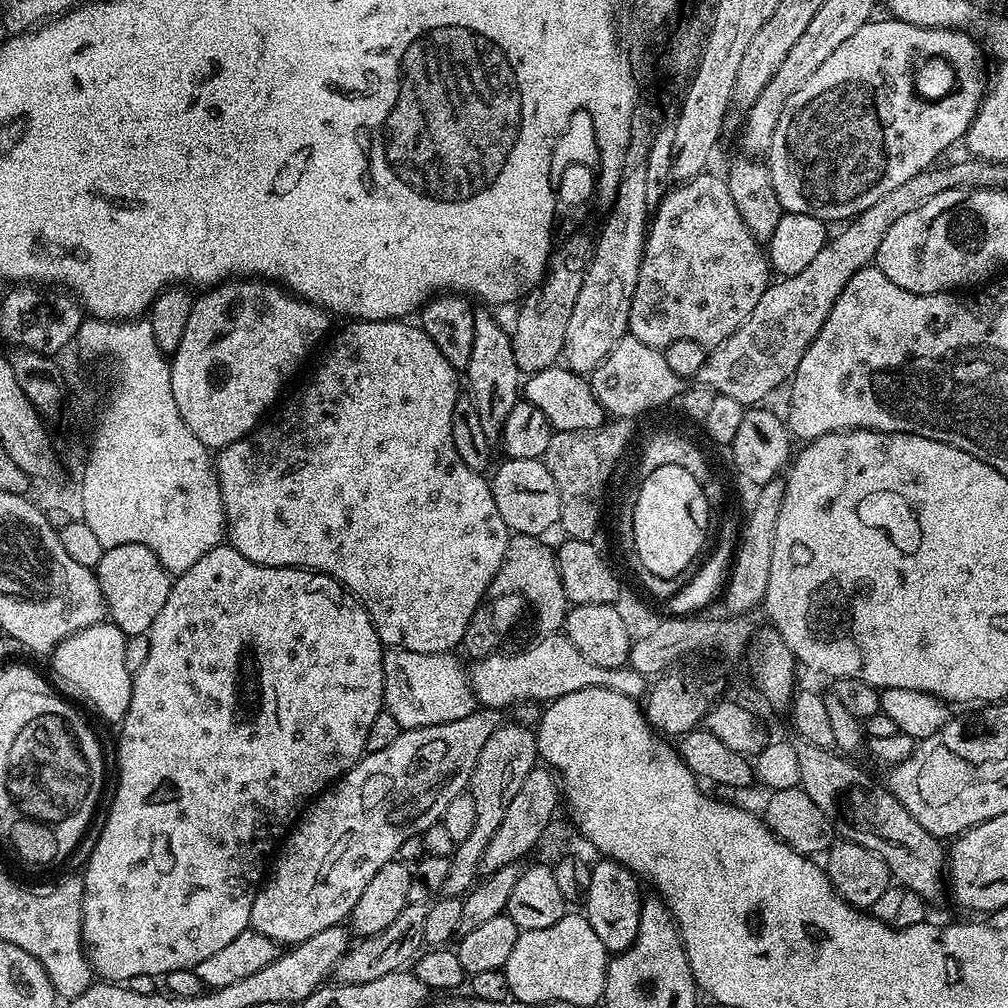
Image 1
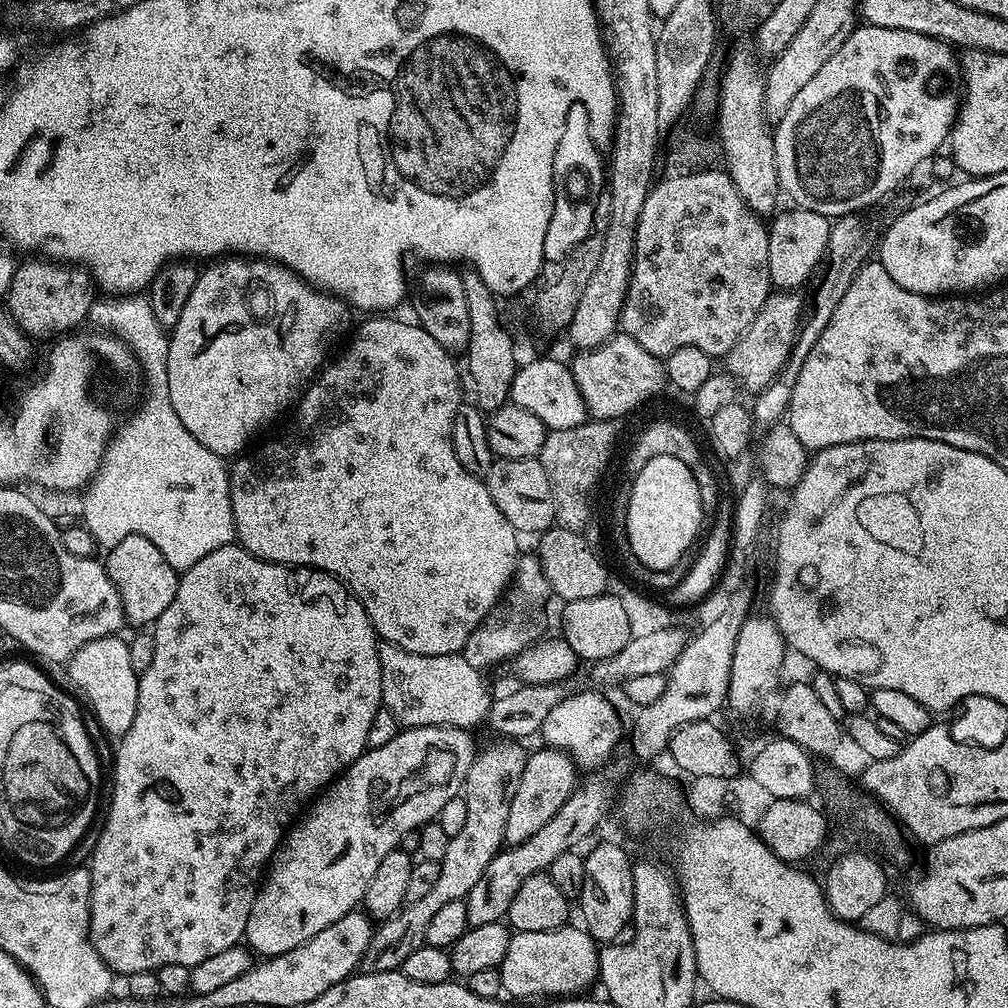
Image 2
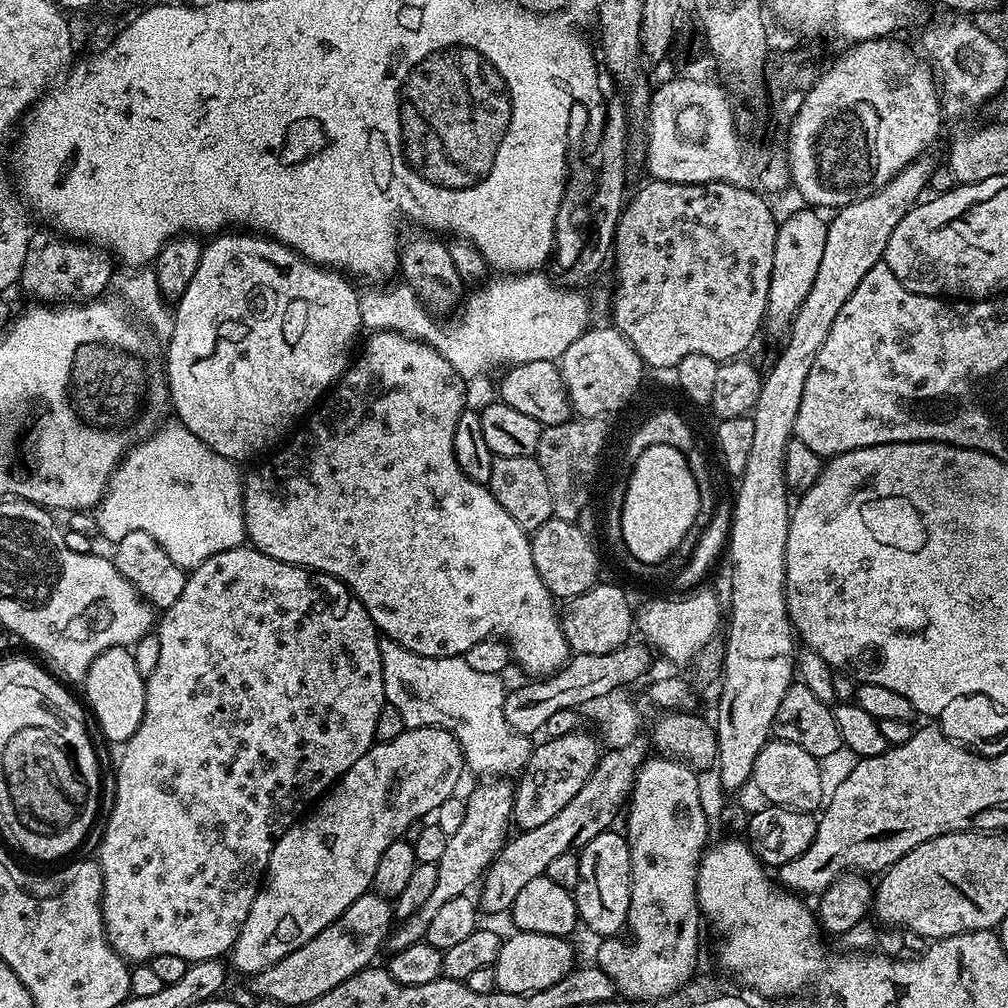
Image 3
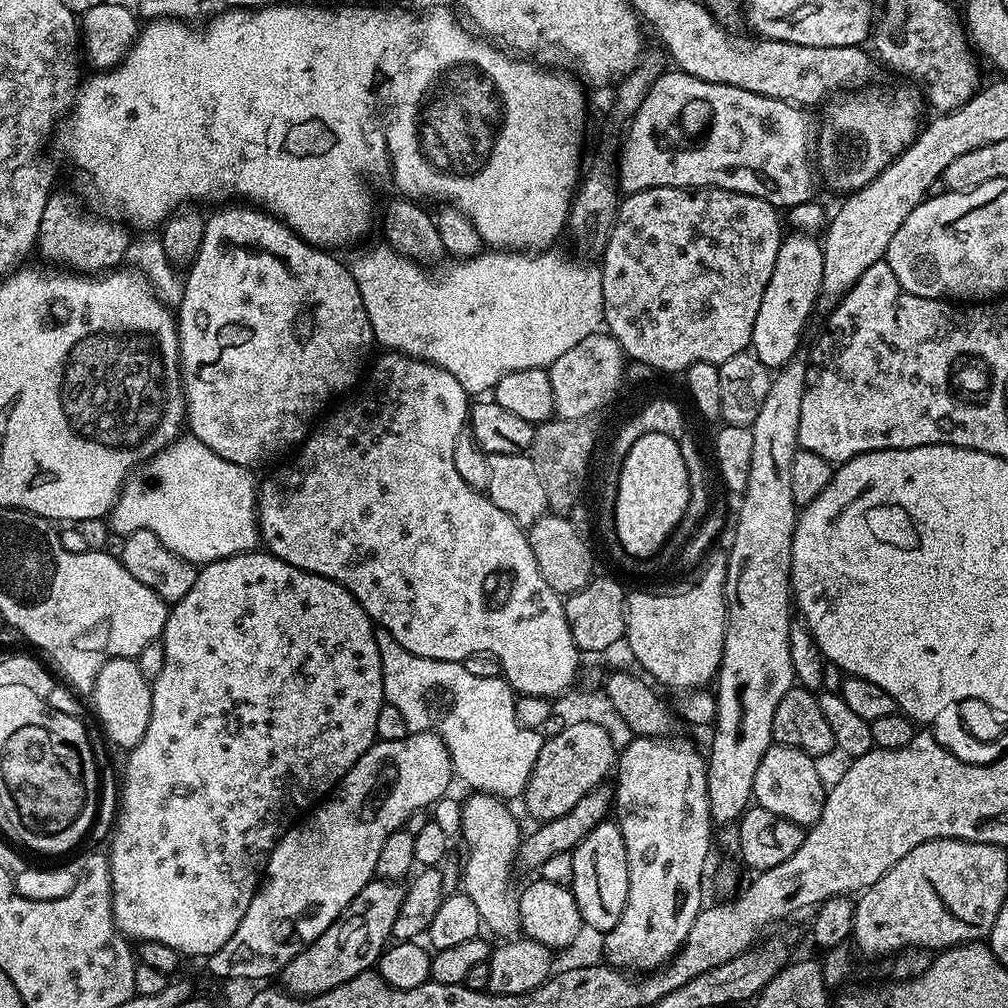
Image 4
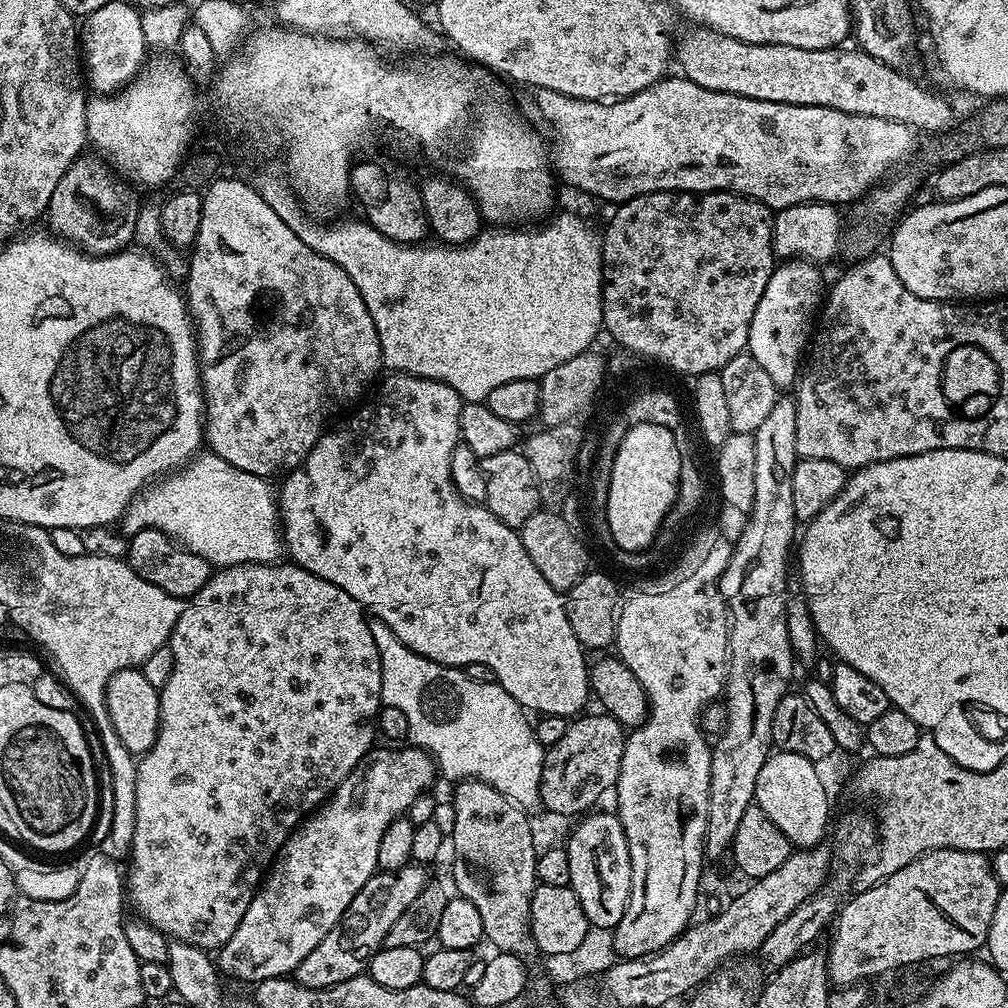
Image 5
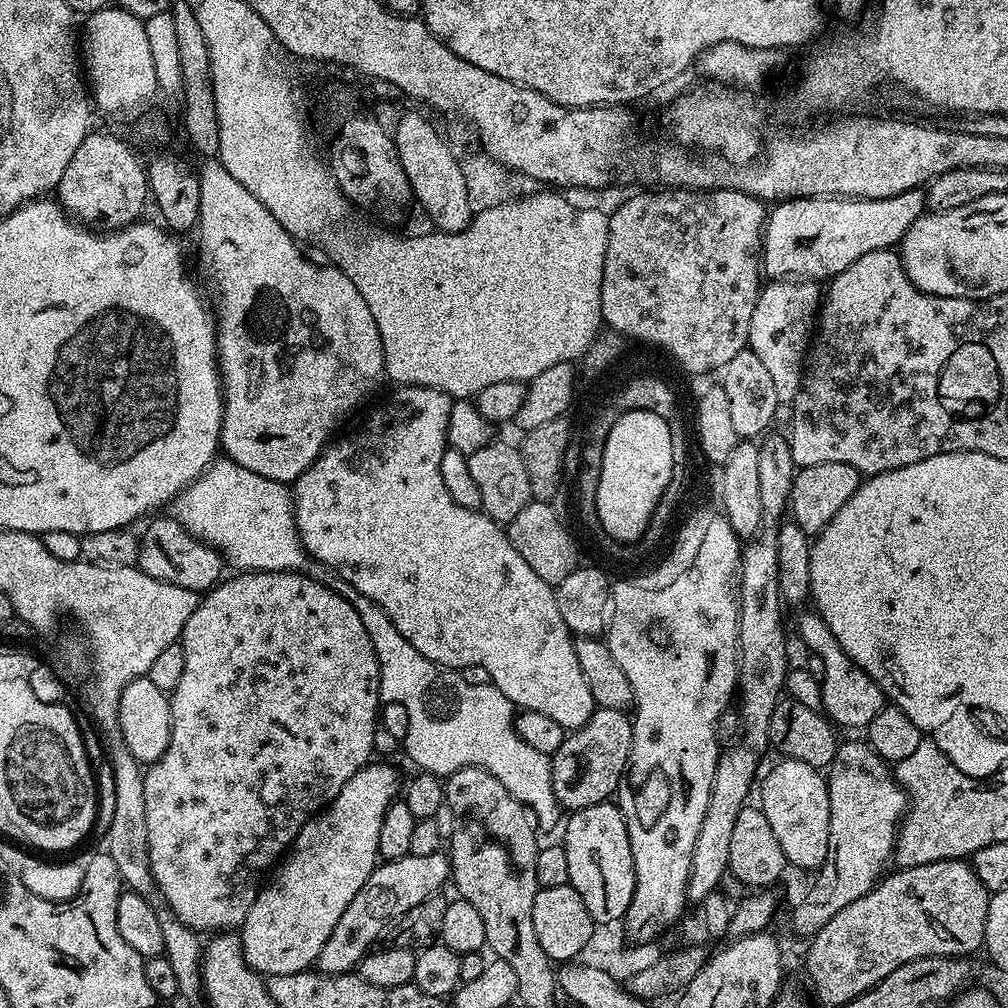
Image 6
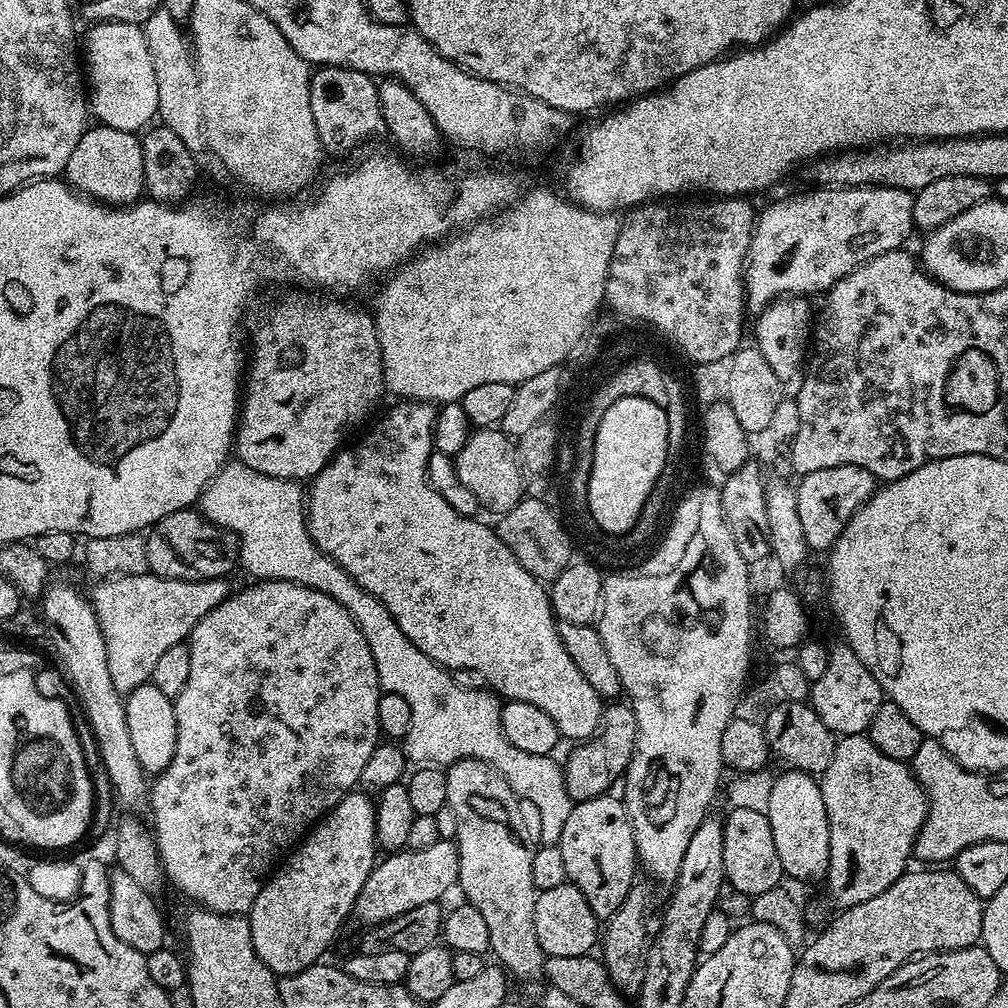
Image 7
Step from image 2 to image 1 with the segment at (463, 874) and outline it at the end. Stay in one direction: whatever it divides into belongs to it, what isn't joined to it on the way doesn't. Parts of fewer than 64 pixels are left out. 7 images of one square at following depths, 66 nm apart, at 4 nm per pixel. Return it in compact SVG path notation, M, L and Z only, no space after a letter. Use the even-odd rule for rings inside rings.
M505 723L486 740L486 745L482 746L478 756L478 762L475 763L468 787L474 800L474 826L470 830L470 835L452 851L450 874L446 874L443 895L463 897L476 883L481 875L482 854L486 854L486 846L490 846L490 838L494 838L495 832L501 826L506 808L510 806L511 799L518 794L526 775L537 765L538 759L535 731L527 725ZM408 904L402 910L402 914L398 914L398 918L394 918L394 922L390 922L390 926L386 926L386 930L373 936L357 939L349 947L347 955L338 962L334 973L335 983L374 982L386 974L394 974L407 969L425 947L424 935L426 934L427 913L428 904Z

